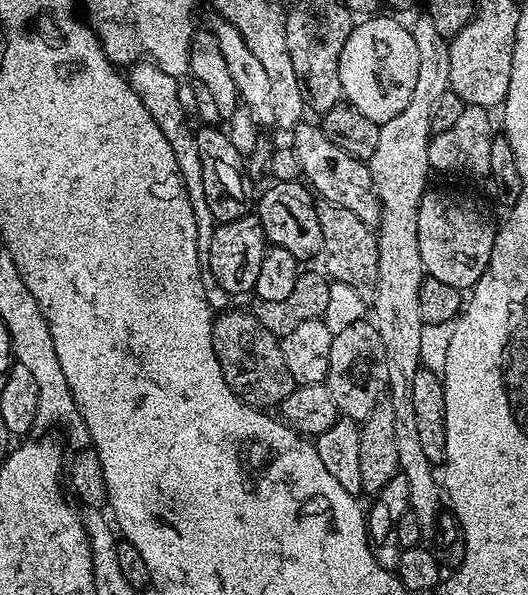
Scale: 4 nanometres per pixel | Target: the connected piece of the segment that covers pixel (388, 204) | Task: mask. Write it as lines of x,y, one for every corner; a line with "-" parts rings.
420,16
416,23
410,26
416,45
416,59
418,60
418,80
414,80
414,93
410,96
410,104
394,116
394,120
386,120
380,123
378,132
378,148
374,156
369,160
368,170
374,180
376,195
380,201
380,221
376,243
378,244
378,284
374,291
374,297
370,302
370,318
376,323
378,336
382,336
382,348
386,348
386,360
388,361
388,389
390,401
394,408
394,437
400,457
400,473
406,476
408,485
408,508
418,516
418,524
425,536
436,533
436,519
442,513
442,486
438,481
438,474
434,471
434,463
426,456
426,448
418,437
418,427
414,417
414,404
410,391
414,385
414,372
422,369
420,365
420,349
422,348
422,328
425,326
422,320
422,311
418,308
418,288
426,277
424,265
422,264
422,252
418,252
418,204
422,204
422,196
429,189
428,174
428,140
432,137
432,117
434,116
434,104
438,104
446,91
450,89
450,48
449,39
434,28
434,24
427,16

